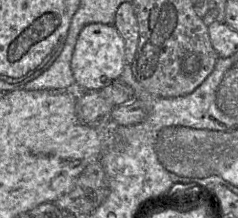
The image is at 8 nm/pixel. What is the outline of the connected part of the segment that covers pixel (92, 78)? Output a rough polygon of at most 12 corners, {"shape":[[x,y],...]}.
{"shape":[[91,23],[71,59],[77,85],[101,90],[121,76],[125,44]]}

